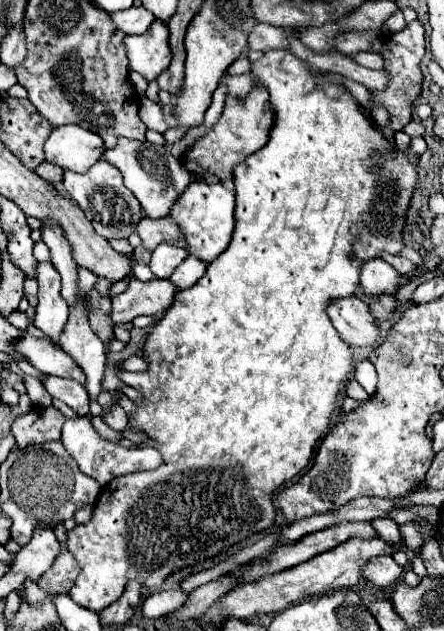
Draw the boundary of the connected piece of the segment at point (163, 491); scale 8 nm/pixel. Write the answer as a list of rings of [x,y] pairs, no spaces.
[[[266,51],[266,55],[264,55],[260,61],[256,61],[256,63],[252,65],[252,73],[254,73],[254,77],[256,77],[256,85],[264,85],[264,87],[268,89],[268,93],[270,93],[270,103],[274,105],[274,111],[276,111],[276,125],[274,125],[274,129],[272,129],[272,133],[270,133],[270,141],[268,141],[260,151],[256,151],[254,155],[246,157],[246,161],[240,163],[240,165],[234,169],[234,185],[236,185],[236,209],[234,209],[234,219],[236,219],[236,223],[234,223],[232,241],[230,241],[230,245],[226,247],[226,251],[222,251],[222,253],[208,265],[206,275],[204,275],[202,279],[198,279],[196,285],[192,285],[190,289],[184,289],[184,291],[178,291],[178,293],[176,293],[174,305],[164,313],[164,317],[162,317],[162,319],[150,329],[150,333],[146,335],[146,343],[144,343],[144,347],[142,347],[142,357],[148,361],[148,369],[142,371],[142,373],[130,373],[130,375],[118,371],[118,377],[120,377],[127,386],[142,393],[142,403],[136,403],[136,411],[134,411],[132,415],[128,415],[128,427],[134,429],[134,431],[146,433],[148,439],[154,439],[154,441],[156,441],[156,449],[158,449],[160,455],[162,455],[162,465],[160,465],[156,471],[138,471],[138,473],[132,473],[132,475],[122,475],[122,477],[112,479],[112,483],[108,483],[106,487],[102,487],[102,493],[100,493],[102,497],[100,497],[98,503],[94,505],[94,517],[92,517],[92,521],[90,521],[88,525],[78,525],[76,529],[72,529],[72,531],[68,533],[68,549],[70,549],[70,553],[76,557],[76,561],[78,561],[80,567],[82,567],[82,571],[80,571],[80,575],[78,575],[76,583],[74,583],[74,587],[70,589],[70,597],[72,597],[80,607],[92,609],[92,611],[96,611],[96,613],[100,613],[102,609],[106,609],[108,605],[112,605],[112,603],[124,593],[128,581],[132,581],[132,579],[140,579],[140,583],[146,585],[148,589],[160,589],[162,583],[164,583],[164,579],[166,579],[168,575],[172,575],[174,571],[184,569],[184,567],[190,567],[190,565],[194,565],[194,563],[204,561],[204,559],[210,559],[210,557],[216,557],[218,553],[226,551],[228,547],[232,547],[232,545],[236,545],[236,543],[248,539],[250,535],[260,533],[260,531],[264,531],[264,529],[268,529],[268,527],[274,525],[276,509],[274,509],[274,505],[272,505],[272,493],[274,493],[282,483],[290,481],[294,475],[298,475],[298,473],[308,465],[316,441],[322,437],[322,433],[326,433],[326,429],[328,429],[328,425],[330,425],[330,417],[332,417],[332,411],[334,411],[334,407],[336,407],[338,393],[340,393],[340,383],[346,383],[350,371],[354,371],[354,361],[352,361],[350,345],[346,345],[346,343],[340,339],[338,331],[334,329],[334,325],[330,323],[330,319],[328,319],[328,315],[326,315],[326,307],[328,307],[328,303],[330,303],[334,297],[350,297],[350,295],[354,295],[354,291],[356,291],[356,287],[358,287],[360,267],[362,267],[364,261],[368,261],[368,259],[372,259],[372,257],[378,257],[380,251],[390,251],[390,253],[398,255],[400,249],[402,249],[402,245],[404,245],[404,241],[402,241],[402,231],[404,231],[404,225],[406,225],[406,217],[404,217],[404,215],[406,215],[406,209],[410,207],[410,197],[412,197],[412,191],[414,191],[414,187],[416,187],[416,183],[418,183],[418,169],[416,169],[394,145],[390,145],[390,143],[376,131],[376,127],[370,123],[370,119],[360,113],[356,99],[354,99],[344,87],[340,87],[340,85],[330,85],[328,81],[324,81],[324,79],[316,77],[316,75],[310,75],[312,69],[308,69],[308,67],[306,67],[300,59],[296,59],[292,53],[288,53],[288,51]]]

